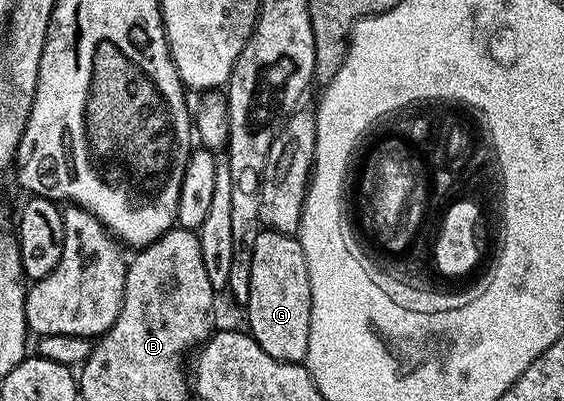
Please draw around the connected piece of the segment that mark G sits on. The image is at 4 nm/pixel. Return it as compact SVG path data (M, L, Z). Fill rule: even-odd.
M261 228L254 247L254 260L250 263L247 332L266 355L299 365L307 358L310 347L311 306L310 275L299 240L291 233Z

